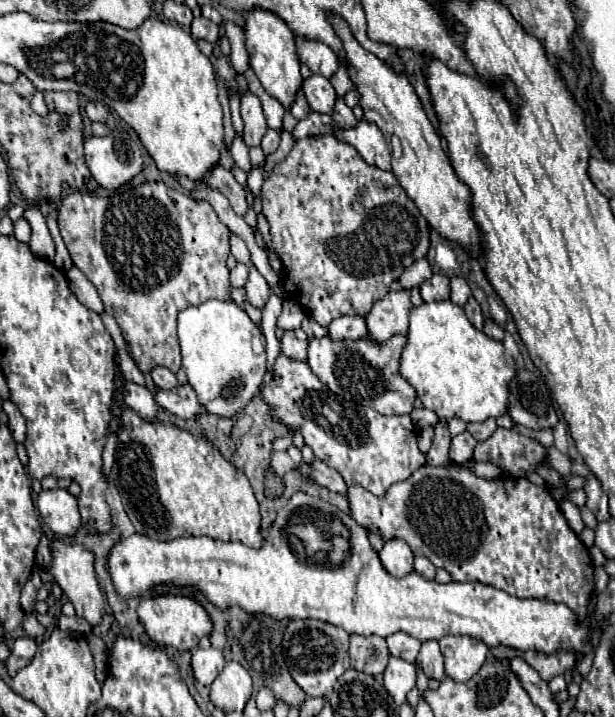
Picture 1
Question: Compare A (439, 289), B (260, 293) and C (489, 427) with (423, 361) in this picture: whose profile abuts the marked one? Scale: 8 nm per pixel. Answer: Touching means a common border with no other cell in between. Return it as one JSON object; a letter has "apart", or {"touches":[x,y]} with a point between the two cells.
{"A":{"touches":[436,301]},"B":"apart","C":{"touches":[482,421]}}

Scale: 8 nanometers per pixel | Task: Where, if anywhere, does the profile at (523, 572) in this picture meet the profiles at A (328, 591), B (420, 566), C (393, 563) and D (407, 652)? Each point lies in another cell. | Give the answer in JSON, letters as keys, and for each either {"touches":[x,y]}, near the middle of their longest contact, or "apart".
{"A":{"touches":[521,598]},"B":{"touches":[428,559]},"C":{"touches":[404,541]},"D":"apart"}

